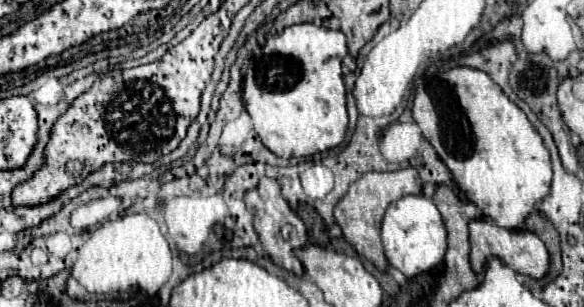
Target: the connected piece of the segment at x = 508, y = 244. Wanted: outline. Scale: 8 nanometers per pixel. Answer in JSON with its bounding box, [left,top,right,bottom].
[469,219,549,279]

